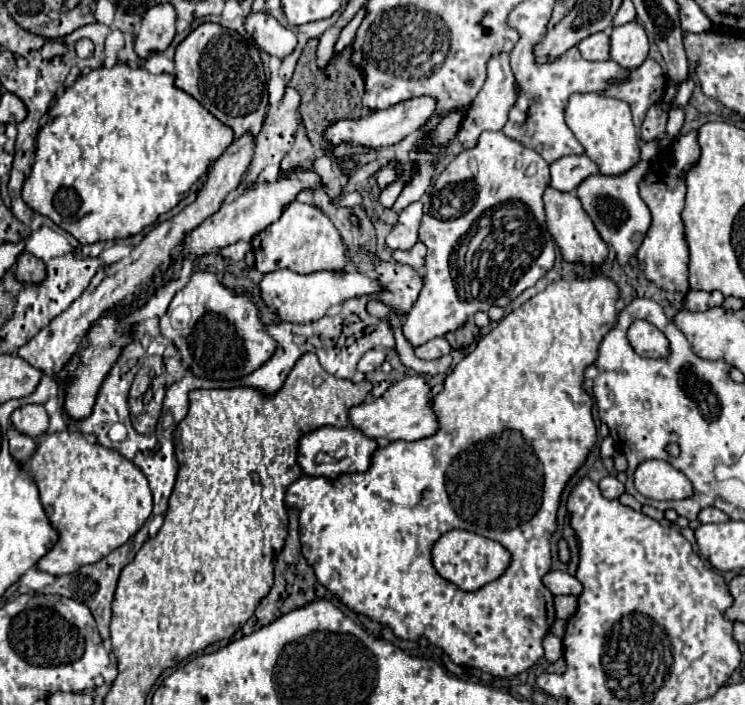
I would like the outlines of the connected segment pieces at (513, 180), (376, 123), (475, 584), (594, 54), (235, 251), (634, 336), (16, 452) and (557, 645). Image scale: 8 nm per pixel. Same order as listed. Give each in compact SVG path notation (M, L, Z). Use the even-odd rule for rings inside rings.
M483 132L473 148L463 150L437 176L431 190L423 196L423 220L419 240L427 246L423 290L417 304L405 316L403 334L413 346L425 344L461 328L469 316L487 312L491 306L505 308L527 288L553 268L555 242L547 230L543 214L543 190L549 184L549 164L533 148L499 132ZM485 230L485 254L469 254L469 242Z
M417 96L411 100L403 100L399 104L393 104L385 110L377 110L361 120L339 120L337 124L333 124L333 128L329 128L329 132L325 132L325 136L331 144L339 144L341 140L349 140L349 144L369 146L369 148L379 150L379 148L397 144L405 136L419 130L435 114L435 110L437 110L437 100L433 96Z
M449 530L433 544L431 560L441 578L449 580L463 592L475 592L479 588L483 588L485 584L495 582L509 568L511 552L503 544L489 540L485 536L479 536L475 532Z
M605 32L591 34L585 40L581 40L577 48L585 60L607 60L609 58L609 36Z
M235 242L235 244L229 244L225 248L219 248L217 254L223 256L223 258L227 258L227 260L243 260L247 250L249 250L247 242Z
M635 320L627 331L627 338L639 356L663 358L669 354L667 338L646 320Z
M11 426L11 428L9 428L7 436L9 436L11 456L13 456L15 460L19 460L19 462L23 462L23 464L25 464L25 462L29 460L29 456L35 452L35 440L33 440L31 436L21 434L15 426Z
M549 634L543 638L543 648L545 648L545 658L547 662L557 662L561 658L561 638Z

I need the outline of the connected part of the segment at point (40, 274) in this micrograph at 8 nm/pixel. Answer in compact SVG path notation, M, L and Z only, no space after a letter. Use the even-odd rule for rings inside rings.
M27 250L19 254L17 258L17 270L15 270L17 278L21 282L33 282L33 280L43 280L45 278L45 264L43 260L35 258L33 254L29 254Z

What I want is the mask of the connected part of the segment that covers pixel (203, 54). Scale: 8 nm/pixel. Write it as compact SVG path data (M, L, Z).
M221 24L197 26L175 50L175 86L191 94L217 120L231 126L235 138L257 134L267 114L267 76L259 50L253 42L233 36Z

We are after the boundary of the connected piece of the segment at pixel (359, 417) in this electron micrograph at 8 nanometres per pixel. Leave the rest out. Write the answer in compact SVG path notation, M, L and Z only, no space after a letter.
M419 374L407 376L393 384L381 398L375 402L365 402L353 406L349 410L349 420L355 428L359 428L369 438L385 438L385 440L421 440L433 436L439 430L439 422L433 410L433 400L429 396L431 386Z

